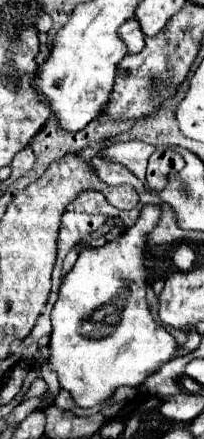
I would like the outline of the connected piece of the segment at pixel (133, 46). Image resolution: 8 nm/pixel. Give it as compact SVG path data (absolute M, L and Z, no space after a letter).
M129 19L129 21L121 27L119 35L121 35L121 41L123 41L125 47L127 47L127 53L139 53L139 51L143 49L143 45L145 45L145 35L143 35L143 31L141 31L141 27L137 25L135 19Z

